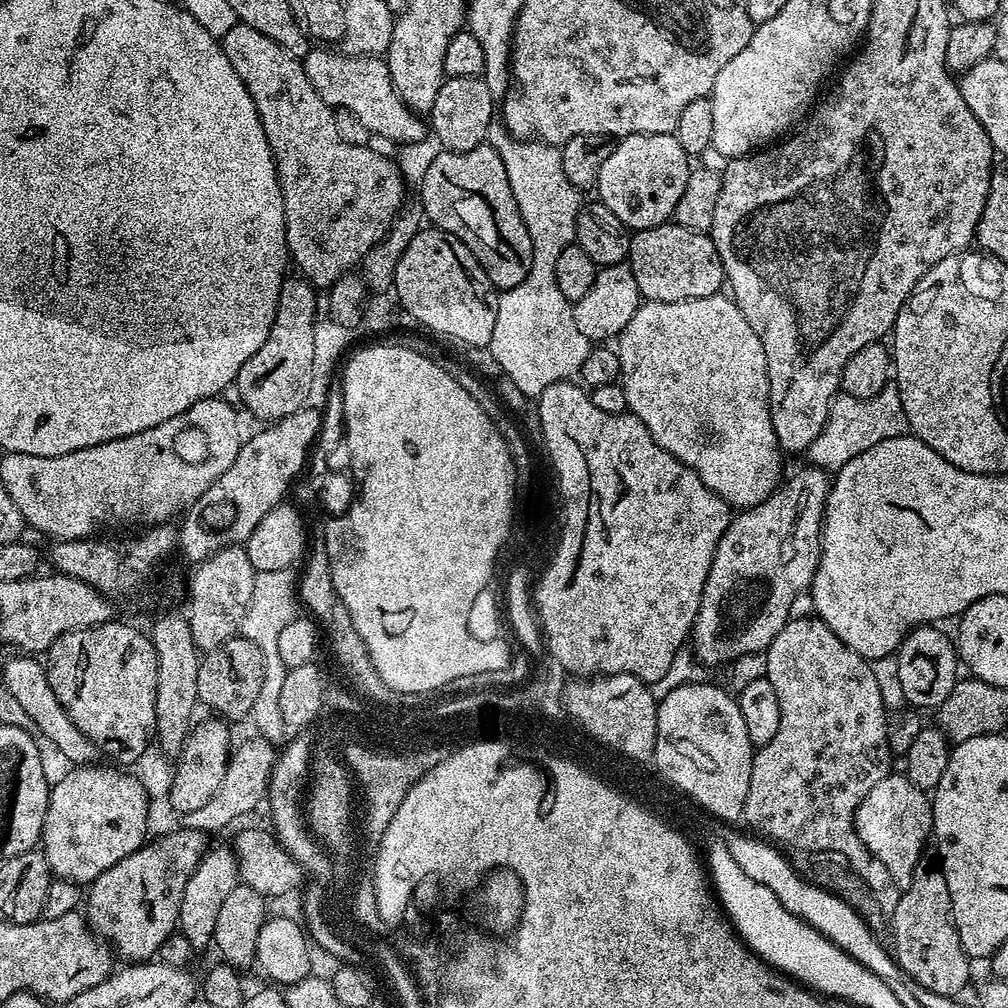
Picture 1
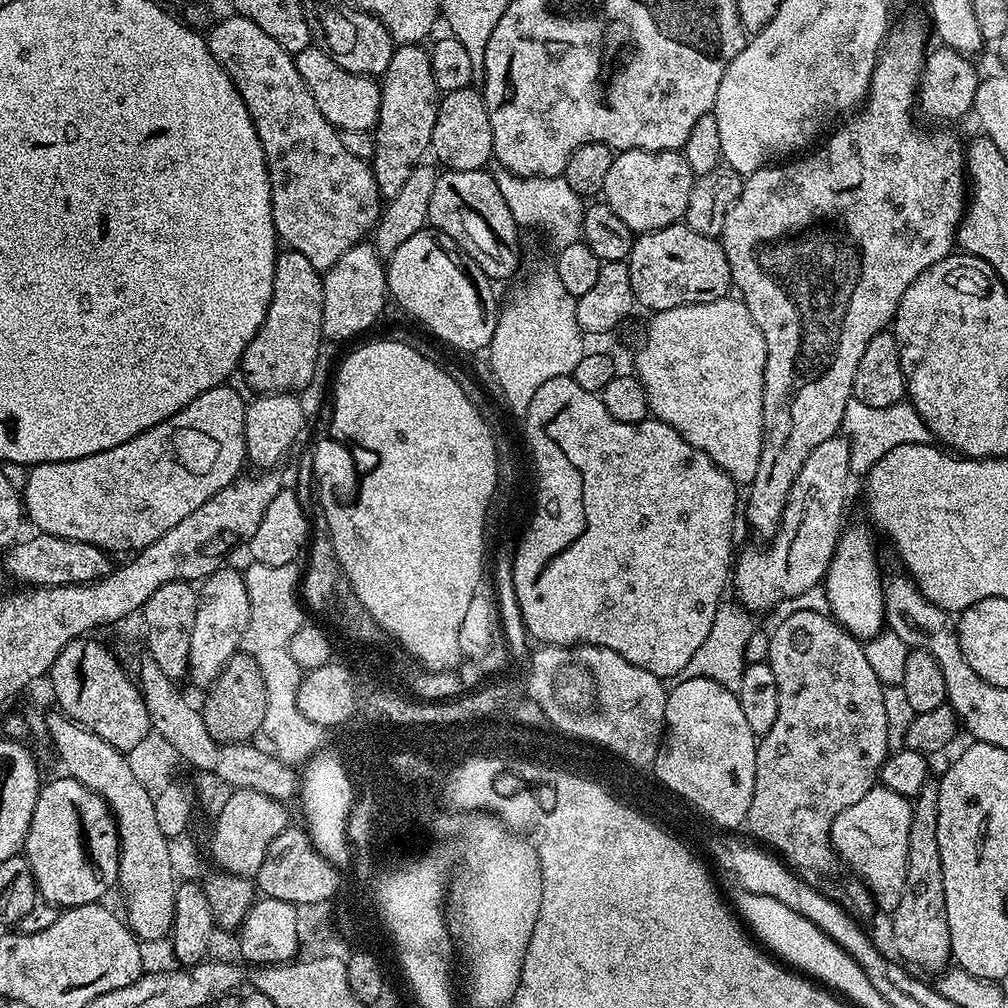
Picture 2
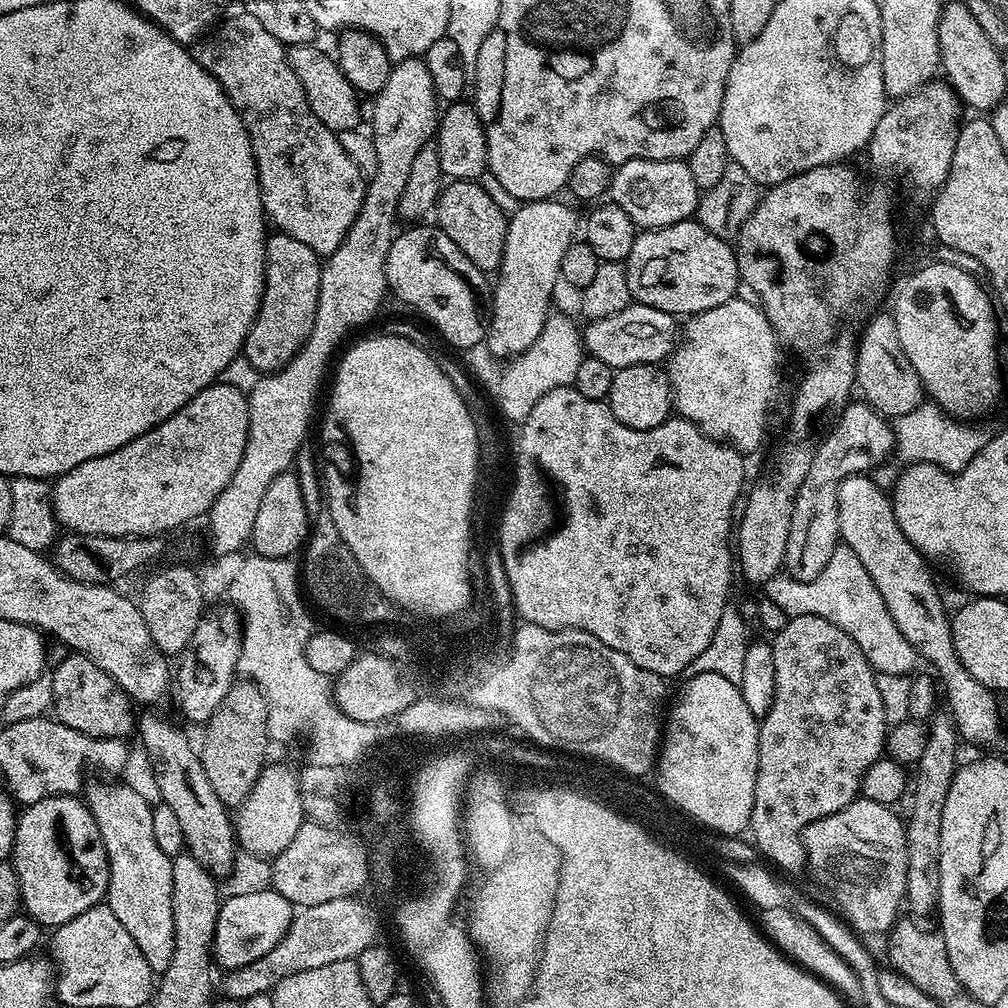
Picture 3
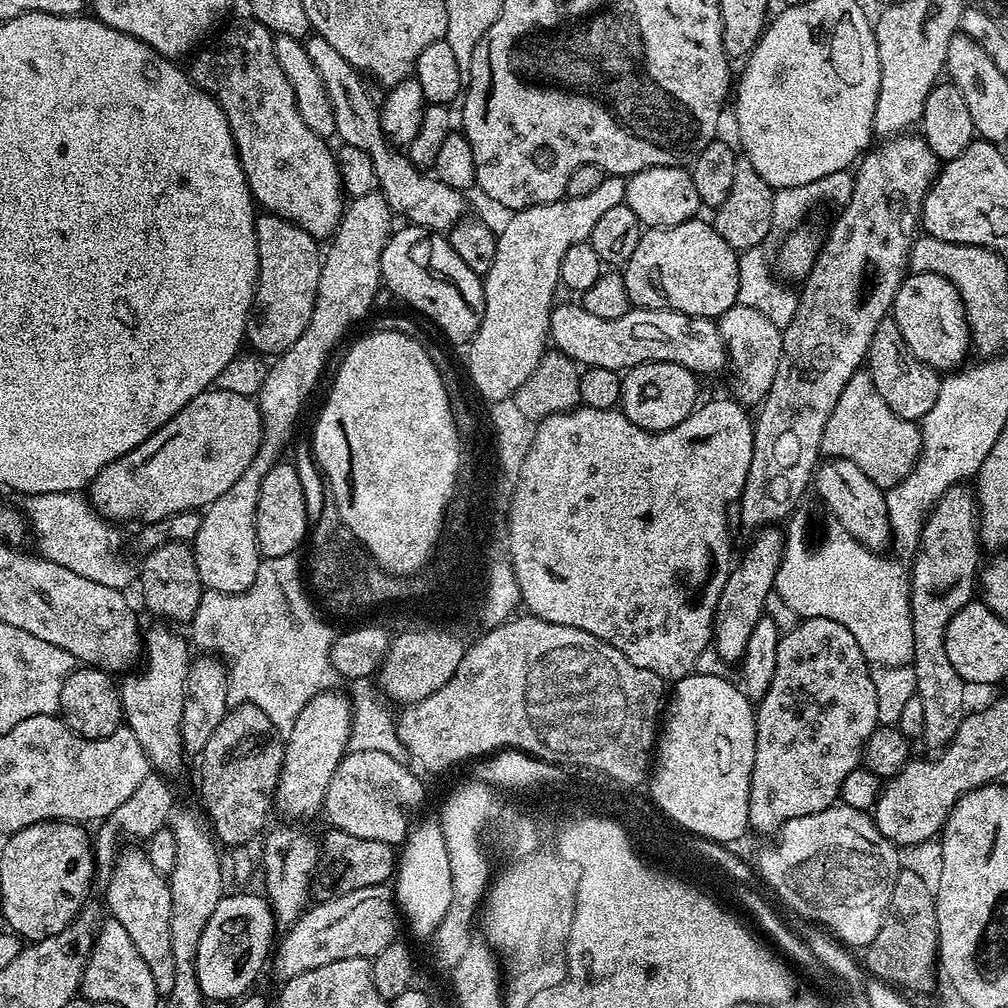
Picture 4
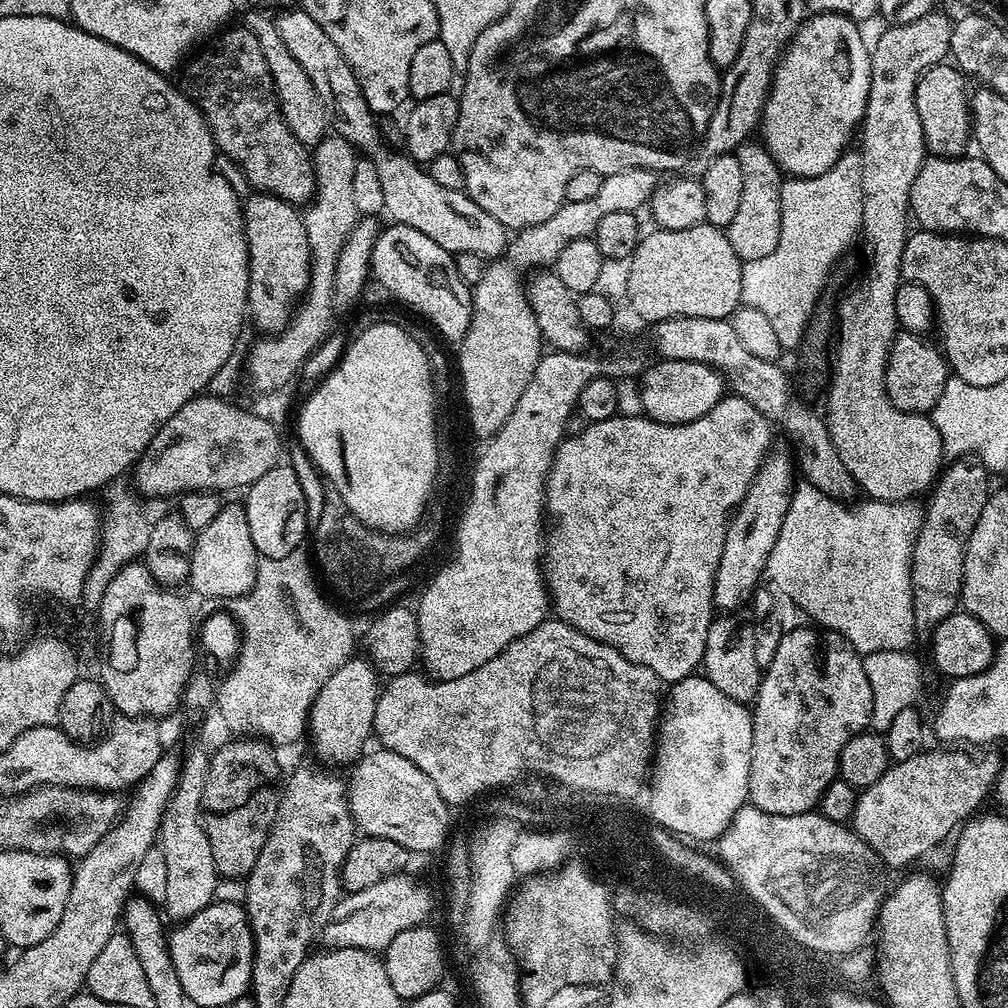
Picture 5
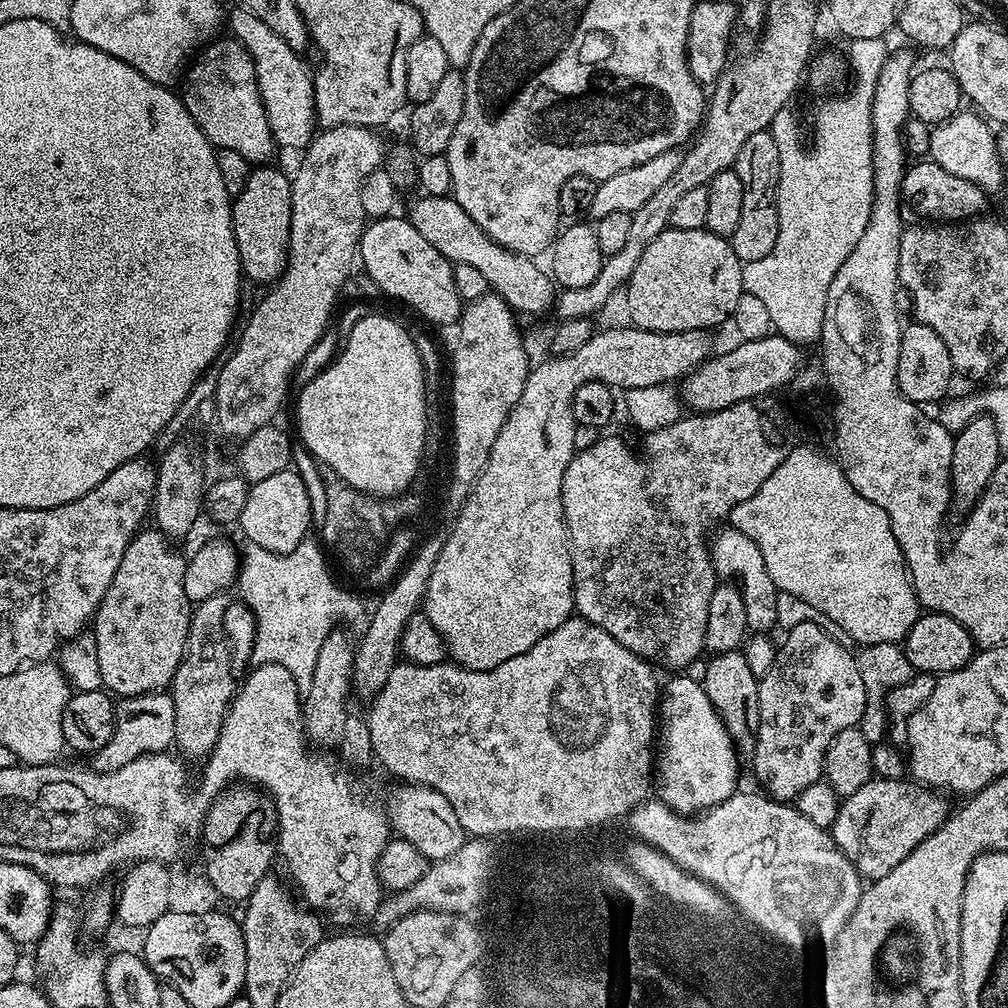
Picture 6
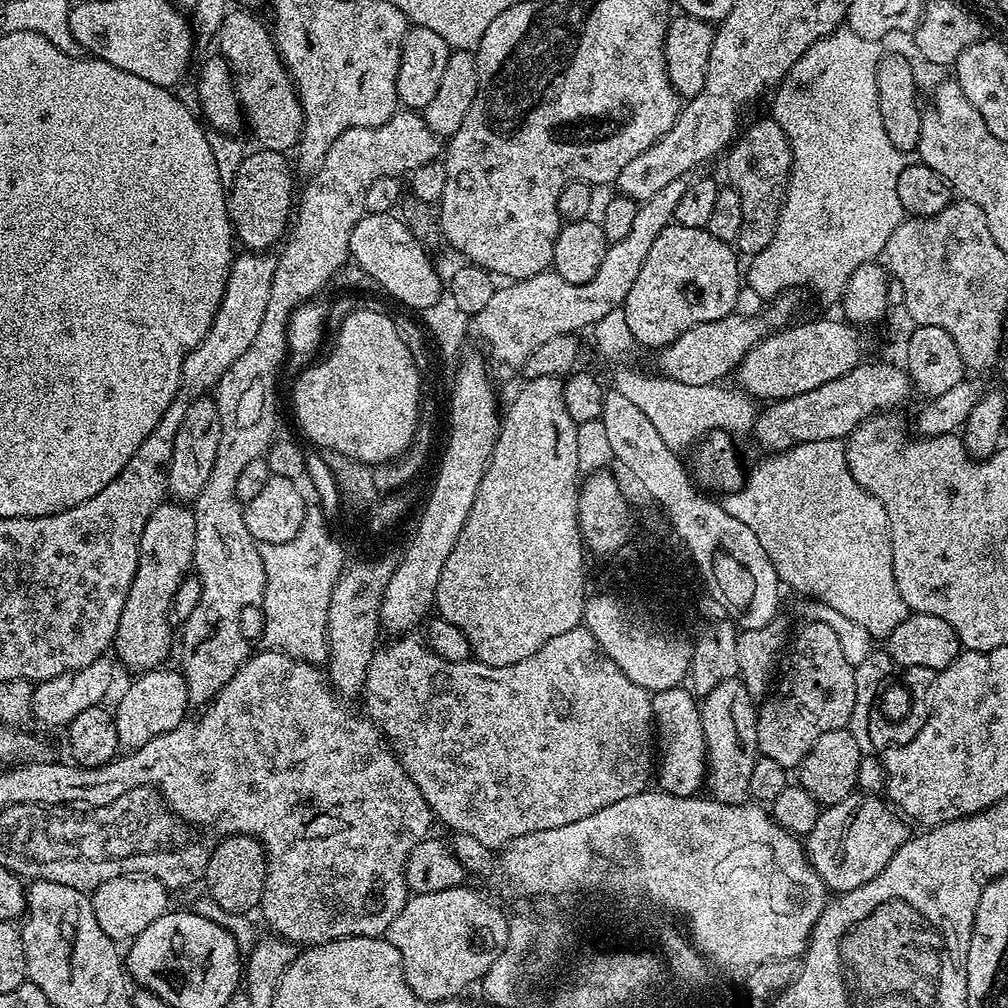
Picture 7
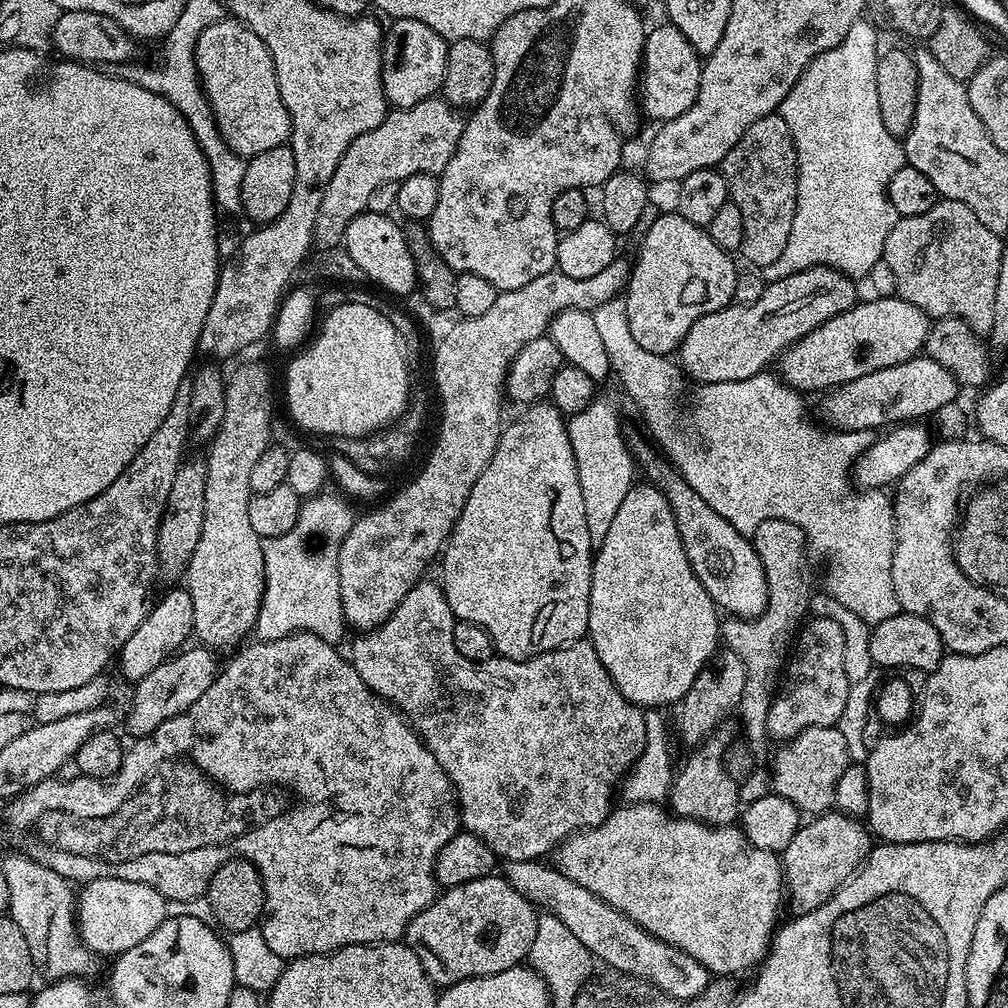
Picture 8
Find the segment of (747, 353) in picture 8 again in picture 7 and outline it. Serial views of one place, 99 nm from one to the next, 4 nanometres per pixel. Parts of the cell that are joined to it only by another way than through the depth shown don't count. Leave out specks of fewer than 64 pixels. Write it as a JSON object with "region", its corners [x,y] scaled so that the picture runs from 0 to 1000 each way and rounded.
{"region":[[[788,290],[775,291],[759,305],[756,313],[727,312],[720,315],[712,315],[708,319],[696,319],[681,327],[676,333],[669,335],[669,339],[650,350],[650,368],[669,379],[681,379],[681,383],[714,381],[717,373],[725,374],[729,370],[736,355],[740,355],[743,347],[753,337],[757,337],[763,327],[773,327],[791,316],[788,310],[792,304],[791,294],[793,293]]]}

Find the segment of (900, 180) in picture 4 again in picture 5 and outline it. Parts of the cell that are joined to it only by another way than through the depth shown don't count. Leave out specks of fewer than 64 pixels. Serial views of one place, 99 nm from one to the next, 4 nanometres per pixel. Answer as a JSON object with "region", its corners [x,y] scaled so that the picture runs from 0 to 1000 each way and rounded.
{"region":[[[763,447],[758,453],[757,460],[744,478],[740,494],[736,494],[722,518],[720,534],[716,538],[716,554],[712,554],[712,565],[708,569],[706,590],[707,604],[718,609],[729,608],[734,605],[730,603],[737,599],[739,602],[745,596],[747,587],[759,570],[764,546],[768,546],[768,538],[772,538],[772,526],[776,526],[780,506],[786,497],[786,486],[792,479],[792,464],[787,453],[770,447]]]}

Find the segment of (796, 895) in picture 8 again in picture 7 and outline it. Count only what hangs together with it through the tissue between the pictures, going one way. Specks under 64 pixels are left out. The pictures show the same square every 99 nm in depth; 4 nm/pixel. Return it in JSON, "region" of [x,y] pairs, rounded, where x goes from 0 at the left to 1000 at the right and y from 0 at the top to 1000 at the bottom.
{"region":[[[850,784],[835,796],[822,798],[814,805],[808,823],[800,830],[802,856],[826,886],[842,885],[863,875],[863,871],[891,847],[903,828],[900,819],[898,811],[876,789]]]}

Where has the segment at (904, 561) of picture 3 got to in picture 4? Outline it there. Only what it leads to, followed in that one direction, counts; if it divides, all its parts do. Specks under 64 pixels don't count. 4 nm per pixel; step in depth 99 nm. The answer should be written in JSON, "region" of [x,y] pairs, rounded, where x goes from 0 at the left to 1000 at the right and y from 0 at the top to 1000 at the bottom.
{"region":[[[814,455],[808,469],[808,488],[813,491],[821,508],[830,516],[832,527],[846,532],[855,542],[866,546],[877,546],[886,539],[885,523],[879,506],[878,485],[863,474],[859,474],[856,466],[848,456]]]}

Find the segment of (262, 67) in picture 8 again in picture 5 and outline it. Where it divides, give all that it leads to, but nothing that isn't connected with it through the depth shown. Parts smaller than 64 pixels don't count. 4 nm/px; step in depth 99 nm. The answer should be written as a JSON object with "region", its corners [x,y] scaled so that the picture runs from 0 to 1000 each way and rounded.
{"region":[[[253,10],[246,12],[240,20],[241,27],[249,30],[260,45],[260,54],[264,54],[264,65],[270,74],[270,89],[274,93],[274,104],[278,107],[280,117],[286,128],[304,145],[313,145],[321,138],[326,130],[325,114],[321,111],[319,101],[315,97],[315,89],[312,89],[312,81],[304,77],[304,69],[296,65],[296,58],[284,50],[279,36],[276,35],[276,26],[273,19],[265,11]]]}

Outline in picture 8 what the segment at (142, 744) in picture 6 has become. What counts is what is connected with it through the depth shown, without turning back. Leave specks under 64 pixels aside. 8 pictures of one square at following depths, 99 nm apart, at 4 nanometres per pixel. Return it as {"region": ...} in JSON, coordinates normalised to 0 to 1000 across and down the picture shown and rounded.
{"region":[[[201,641],[190,642],[184,642],[171,654],[161,657],[161,661],[145,669],[145,673],[134,676],[135,688],[131,690],[131,703],[127,706],[127,722],[132,726],[132,731],[147,730],[154,722],[161,720],[161,716],[181,708],[189,698],[196,696],[196,692],[200,692],[200,688],[204,688],[204,685],[208,685],[214,676],[215,652]]]}

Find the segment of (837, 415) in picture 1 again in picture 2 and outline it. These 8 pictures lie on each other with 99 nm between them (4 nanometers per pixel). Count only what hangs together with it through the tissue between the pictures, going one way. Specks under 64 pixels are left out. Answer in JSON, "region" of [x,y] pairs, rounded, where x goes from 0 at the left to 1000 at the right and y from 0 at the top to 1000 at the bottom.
{"region":[[[844,396],[839,403],[839,409],[835,411],[833,423],[845,445],[844,463],[848,467],[850,464],[853,470],[860,469],[879,449],[887,446],[887,442],[919,440],[923,437],[921,424],[917,422],[915,415],[909,410],[908,403],[903,399],[868,405]]]}

